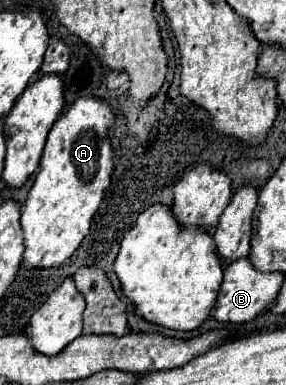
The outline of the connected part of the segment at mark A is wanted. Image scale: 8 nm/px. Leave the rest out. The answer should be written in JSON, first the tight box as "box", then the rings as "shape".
{"box":[22,97,116,267],"shape":[[[78,97],[66,113],[60,115],[60,119],[52,125],[46,147],[40,161],[40,171],[36,175],[36,181],[26,197],[26,203],[22,207],[22,229],[24,229],[24,265],[26,267],[56,267],[62,265],[82,243],[82,239],[88,235],[92,217],[102,205],[104,191],[112,183],[112,171],[114,171],[114,149],[108,137],[110,127],[116,123],[116,115],[112,111],[112,105],[106,99],[100,97]]]}

